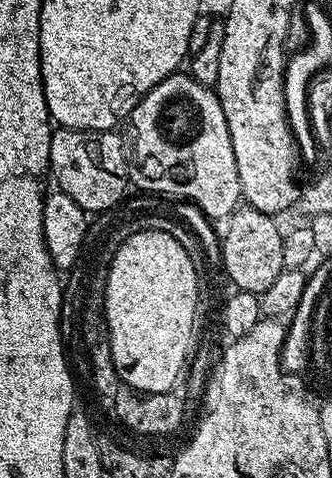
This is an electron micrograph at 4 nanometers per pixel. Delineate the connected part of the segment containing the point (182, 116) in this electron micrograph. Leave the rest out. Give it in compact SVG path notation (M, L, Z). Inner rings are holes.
M179 70L164 78L152 90L141 93L138 105L130 112L130 140L128 136L128 163L130 182L136 189L163 192L166 196L183 196L191 200L206 216L225 221L239 207L242 200L240 174L236 170L236 154L224 122L224 110L213 87L196 82L193 76Z

